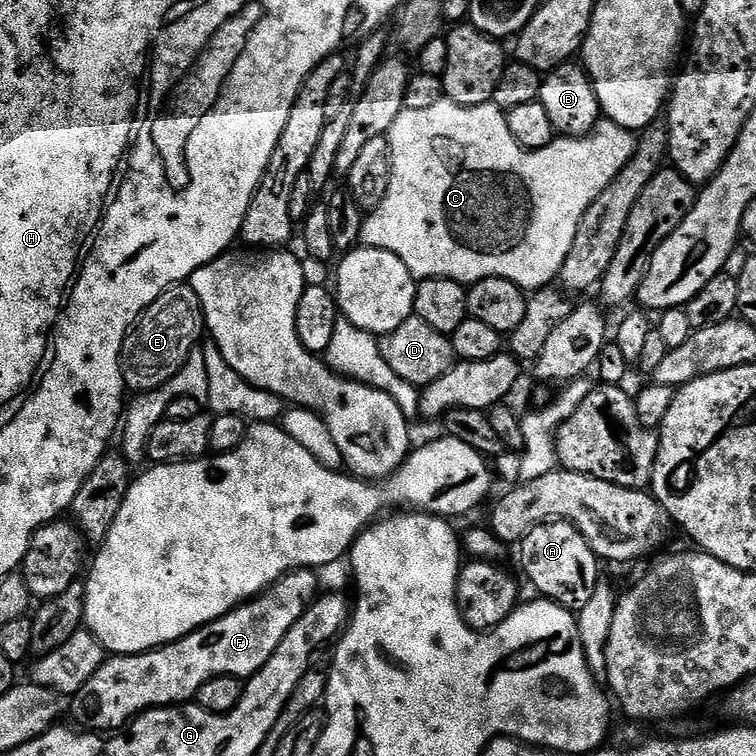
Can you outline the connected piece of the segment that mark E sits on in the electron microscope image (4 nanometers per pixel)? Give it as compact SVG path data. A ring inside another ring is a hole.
M187 283L174 284L171 288L167 288L163 294L152 303L149 308L136 319L136 323L132 325L128 337L124 340L124 345L120 351L120 369L122 370L122 378L124 379L125 389L131 390L133 393L143 394L146 392L153 392L156 388L161 388L170 378L174 378L179 374L184 363L188 361L188 355L192 352L193 348L197 347L201 343L202 337L200 338L200 332L202 336L202 329L205 327L204 323L204 312L200 309L200 303L198 298L194 294L194 290Z

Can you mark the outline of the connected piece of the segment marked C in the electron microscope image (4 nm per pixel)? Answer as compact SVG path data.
M447 98L434 102L434 106L429 106L426 110L405 108L398 114L398 118L394 118L394 126L386 135L392 155L390 186L386 190L386 198L382 198L376 209L364 216L360 244L363 247L374 247L400 256L402 262L409 268L410 274L420 280L442 278L471 286L486 278L506 278L525 290L547 288L559 277L562 262L566 262L566 254L570 254L570 246L574 246L574 234L578 234L578 222L582 222L582 214L590 210L598 194L602 194L606 186L610 186L610 182L614 182L616 175L624 169L626 162L630 162L630 158L636 152L637 142L637 137L629 129L604 118L588 136L556 138L542 150L528 152L522 146L518 146L518 142L514 142L505 109L491 102L468 108Z

